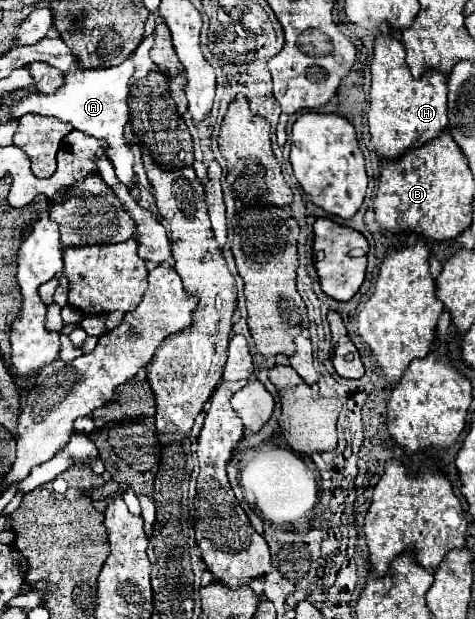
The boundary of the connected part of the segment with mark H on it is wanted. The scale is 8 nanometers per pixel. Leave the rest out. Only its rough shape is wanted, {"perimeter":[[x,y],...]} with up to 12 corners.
{"perimeter":[[391,33],[373,49],[371,143],[395,159],[447,127],[447,75],[413,79]]}

